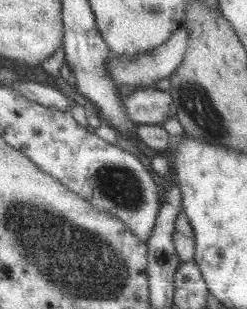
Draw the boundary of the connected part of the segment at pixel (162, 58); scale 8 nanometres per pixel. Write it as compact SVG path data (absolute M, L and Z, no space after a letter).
M182 23L162 44L152 47L142 54L132 55L132 57L118 57L110 53L108 61L106 61L106 73L118 85L128 84L128 86L136 86L136 89L153 86L156 80L169 77L174 69L180 66L180 61L186 53L188 39L190 39L188 38L188 30L184 28Z

